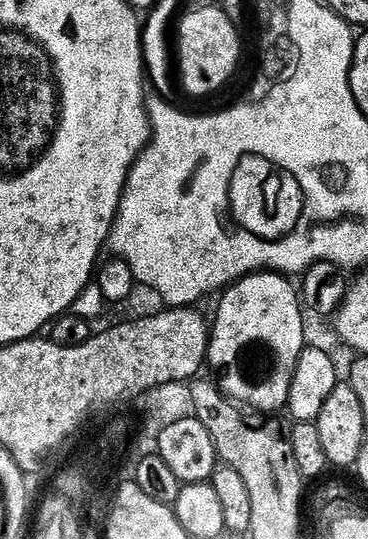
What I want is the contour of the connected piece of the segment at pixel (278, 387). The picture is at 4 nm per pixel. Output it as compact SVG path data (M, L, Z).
M246 276L222 291L215 322L209 326L206 365L216 374L217 385L232 402L242 404L255 412L279 412L287 405L289 388L297 360L305 349L303 338L303 313L301 294L291 287L290 279L279 282L251 282Z

